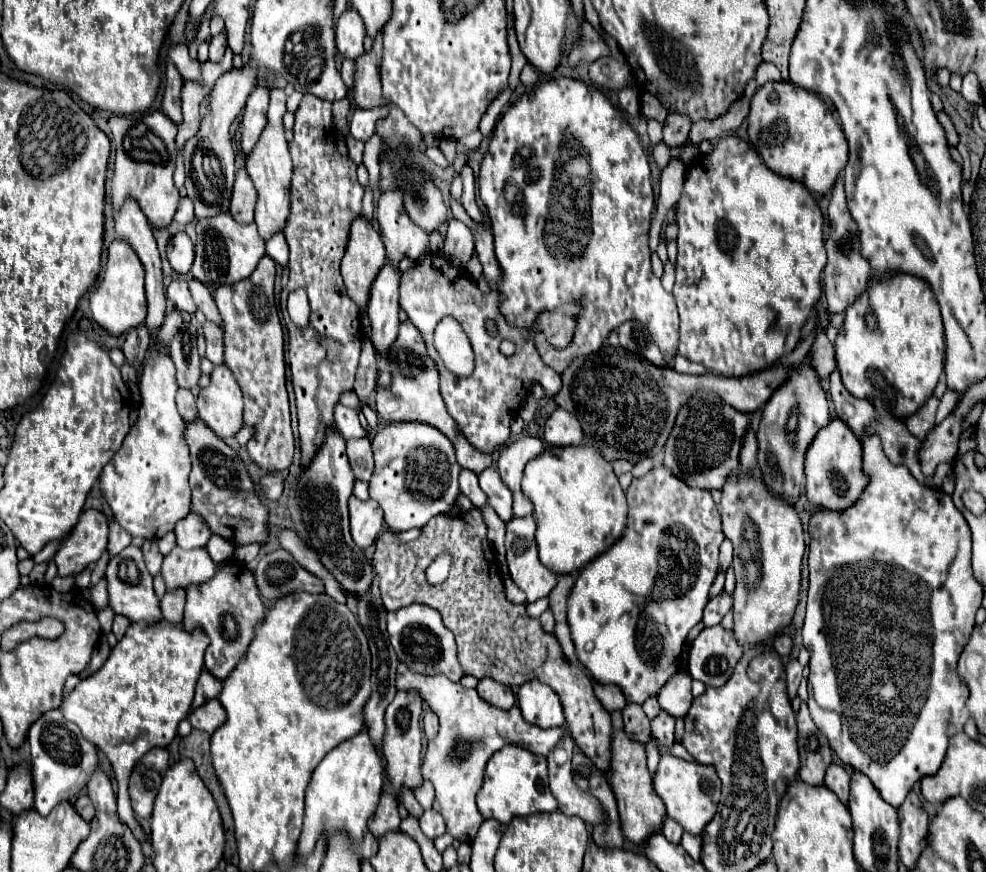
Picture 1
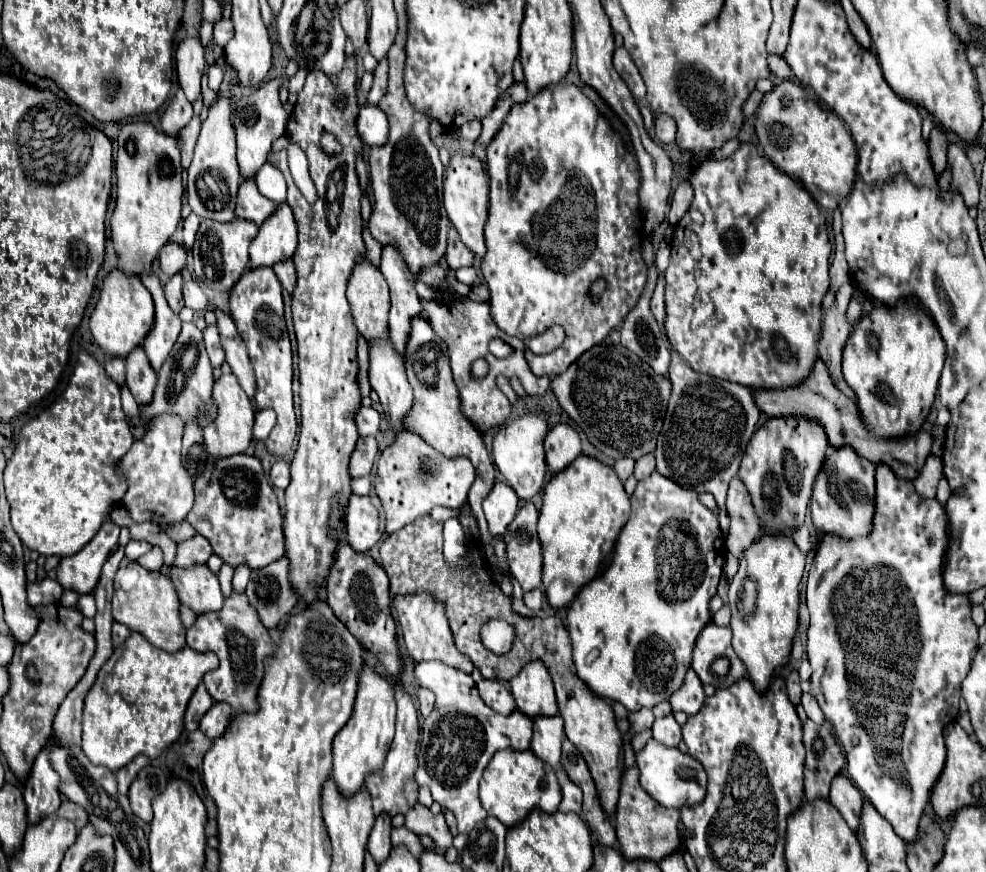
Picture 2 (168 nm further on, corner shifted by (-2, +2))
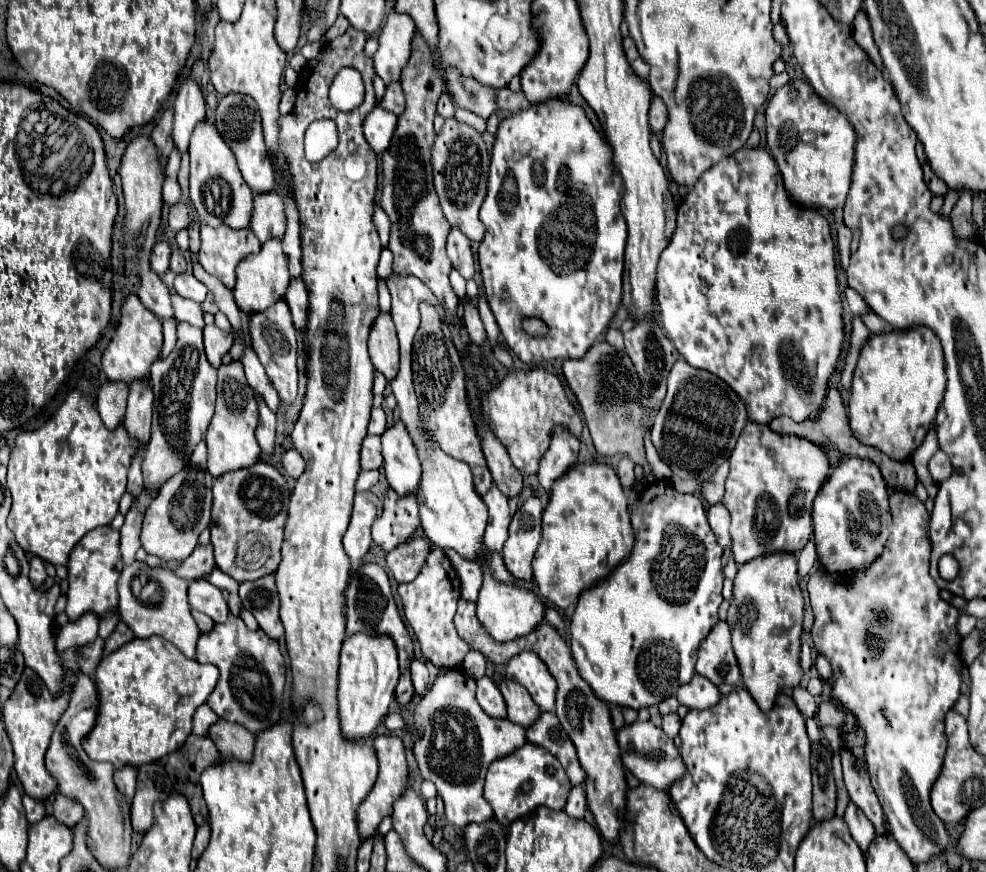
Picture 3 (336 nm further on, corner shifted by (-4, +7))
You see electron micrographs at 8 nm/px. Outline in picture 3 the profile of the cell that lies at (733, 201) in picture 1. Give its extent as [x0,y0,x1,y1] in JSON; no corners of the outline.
[657,148,843,424]

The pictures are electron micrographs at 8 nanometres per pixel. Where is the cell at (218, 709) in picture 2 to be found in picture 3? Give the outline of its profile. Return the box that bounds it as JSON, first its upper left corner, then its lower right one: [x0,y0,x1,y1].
[209,720,255,760]

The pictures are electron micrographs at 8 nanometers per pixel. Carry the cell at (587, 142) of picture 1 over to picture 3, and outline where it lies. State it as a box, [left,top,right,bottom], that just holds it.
[477,98,627,366]

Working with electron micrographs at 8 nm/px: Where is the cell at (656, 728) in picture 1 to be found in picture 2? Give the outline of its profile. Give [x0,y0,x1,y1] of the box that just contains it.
[651,715,681,747]

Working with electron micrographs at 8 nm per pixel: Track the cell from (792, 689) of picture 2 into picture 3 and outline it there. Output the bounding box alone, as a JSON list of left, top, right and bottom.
[791,686,817,716]

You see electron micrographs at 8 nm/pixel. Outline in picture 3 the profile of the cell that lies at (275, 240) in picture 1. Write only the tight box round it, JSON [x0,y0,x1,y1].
[285,278,309,334]

